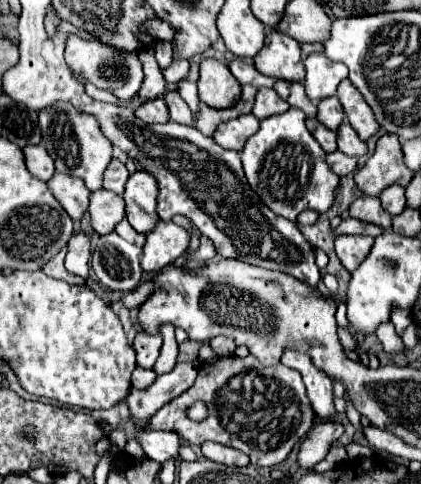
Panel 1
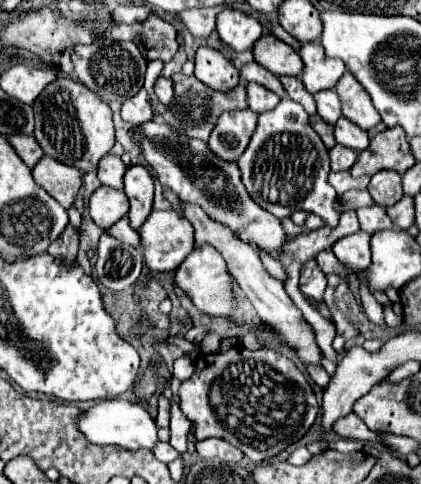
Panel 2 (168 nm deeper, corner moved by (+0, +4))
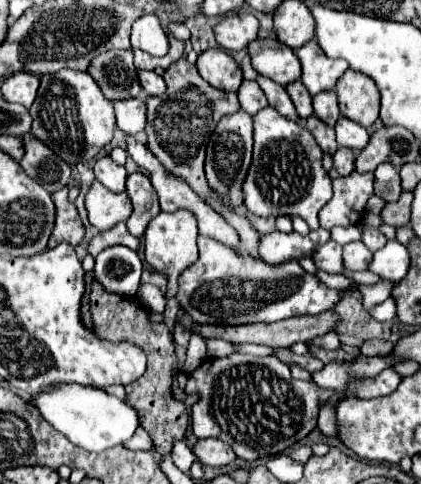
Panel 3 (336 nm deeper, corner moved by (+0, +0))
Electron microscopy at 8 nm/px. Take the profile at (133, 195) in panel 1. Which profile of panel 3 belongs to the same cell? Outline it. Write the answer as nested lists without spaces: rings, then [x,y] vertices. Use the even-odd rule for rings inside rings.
[[[131,173],[125,183],[127,195],[133,203],[133,213],[127,219],[127,229],[135,235],[141,237],[147,229],[147,223],[159,215],[159,201],[157,193],[149,181],[147,175],[143,173]]]

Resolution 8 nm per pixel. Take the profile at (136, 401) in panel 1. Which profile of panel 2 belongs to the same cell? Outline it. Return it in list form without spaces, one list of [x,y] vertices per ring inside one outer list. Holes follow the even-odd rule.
[[[187,355],[179,357],[175,361],[175,367],[173,367],[173,377],[179,379],[179,381],[187,381],[191,375],[193,375],[193,363],[191,363],[191,359]]]

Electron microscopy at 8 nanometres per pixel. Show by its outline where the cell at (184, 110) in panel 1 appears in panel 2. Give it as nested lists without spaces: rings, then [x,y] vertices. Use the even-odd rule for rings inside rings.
[[[159,77],[157,83],[155,83],[155,95],[157,99],[167,107],[173,103],[173,97],[175,97],[175,91],[173,91],[173,81],[171,79],[163,79]]]

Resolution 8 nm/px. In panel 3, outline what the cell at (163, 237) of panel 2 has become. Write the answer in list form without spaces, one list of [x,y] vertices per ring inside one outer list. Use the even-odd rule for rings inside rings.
[[[179,209],[175,213],[161,211],[157,217],[153,217],[149,221],[143,237],[145,237],[145,259],[155,271],[169,277],[167,297],[173,297],[175,289],[177,289],[175,281],[179,277],[179,271],[187,269],[187,265],[195,263],[195,257],[197,257],[197,219],[187,209]]]

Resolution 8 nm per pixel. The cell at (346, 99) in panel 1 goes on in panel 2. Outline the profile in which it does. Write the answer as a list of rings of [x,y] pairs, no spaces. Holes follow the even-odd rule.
[[[349,71],[339,79],[335,91],[341,99],[343,115],[361,129],[369,131],[381,121],[377,109],[371,105],[371,99],[367,97],[367,91],[355,81],[355,77],[351,77]]]

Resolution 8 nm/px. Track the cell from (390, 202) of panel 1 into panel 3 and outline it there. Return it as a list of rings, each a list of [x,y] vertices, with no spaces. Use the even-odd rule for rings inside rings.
[[[379,165],[375,169],[375,195],[379,195],[383,201],[397,201],[401,195],[401,177],[399,171],[393,165]]]

